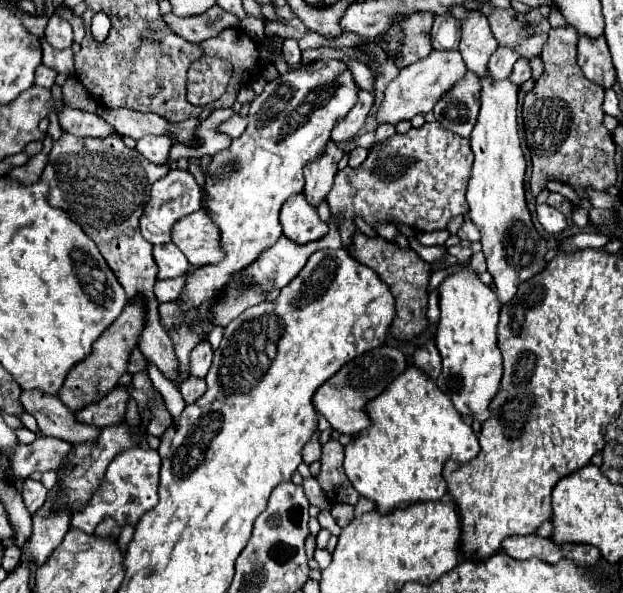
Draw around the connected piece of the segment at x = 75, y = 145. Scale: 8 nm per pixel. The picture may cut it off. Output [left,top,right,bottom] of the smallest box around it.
[40,132,180,384]

